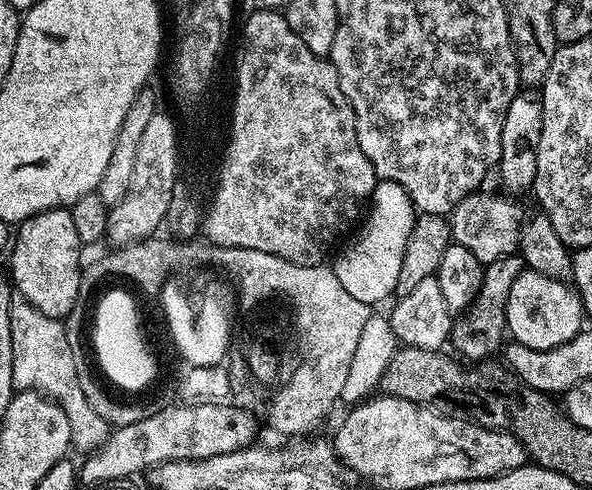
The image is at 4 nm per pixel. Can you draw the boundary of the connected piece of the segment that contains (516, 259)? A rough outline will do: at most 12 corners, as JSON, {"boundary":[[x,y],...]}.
{"boundary":[[518,254],[484,266],[481,289],[453,322],[452,352],[476,363],[505,339]]}

